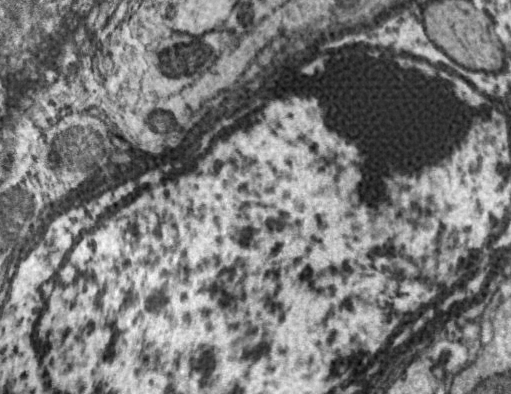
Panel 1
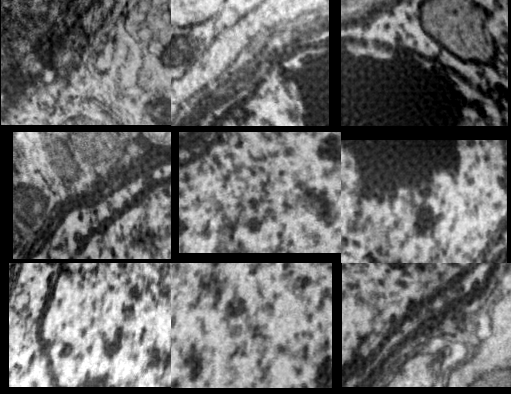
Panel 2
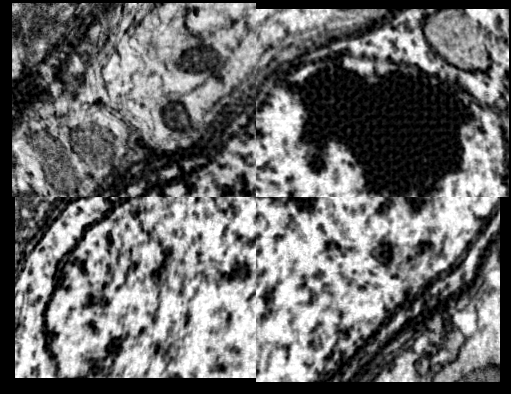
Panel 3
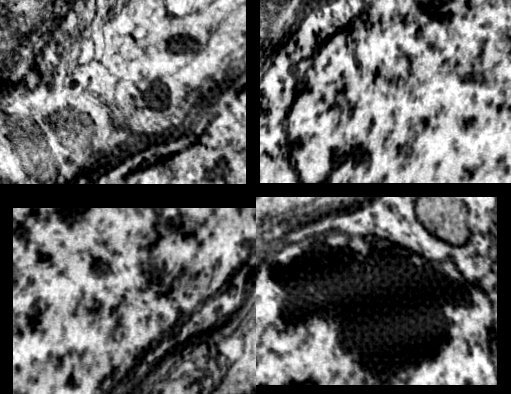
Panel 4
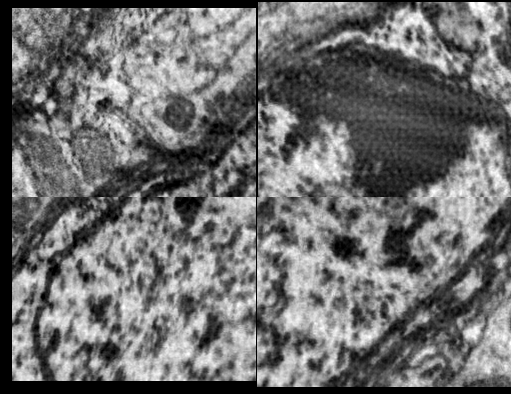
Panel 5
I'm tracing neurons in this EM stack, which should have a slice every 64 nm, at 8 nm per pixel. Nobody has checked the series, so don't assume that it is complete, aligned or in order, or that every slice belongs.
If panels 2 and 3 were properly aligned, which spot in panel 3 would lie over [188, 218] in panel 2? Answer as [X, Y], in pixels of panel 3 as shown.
[195, 213]

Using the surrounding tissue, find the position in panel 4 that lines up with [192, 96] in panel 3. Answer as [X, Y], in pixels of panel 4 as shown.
[171, 81]

